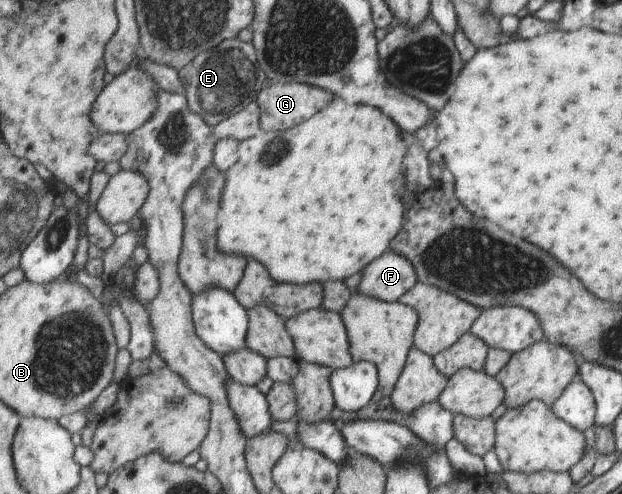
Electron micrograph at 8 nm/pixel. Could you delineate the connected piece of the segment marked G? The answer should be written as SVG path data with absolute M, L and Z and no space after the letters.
M268 82L259 92L257 101L261 108L262 131L281 131L300 124L321 108L326 107L328 103L332 102L332 94L326 89L318 90L318 87L306 83Z

